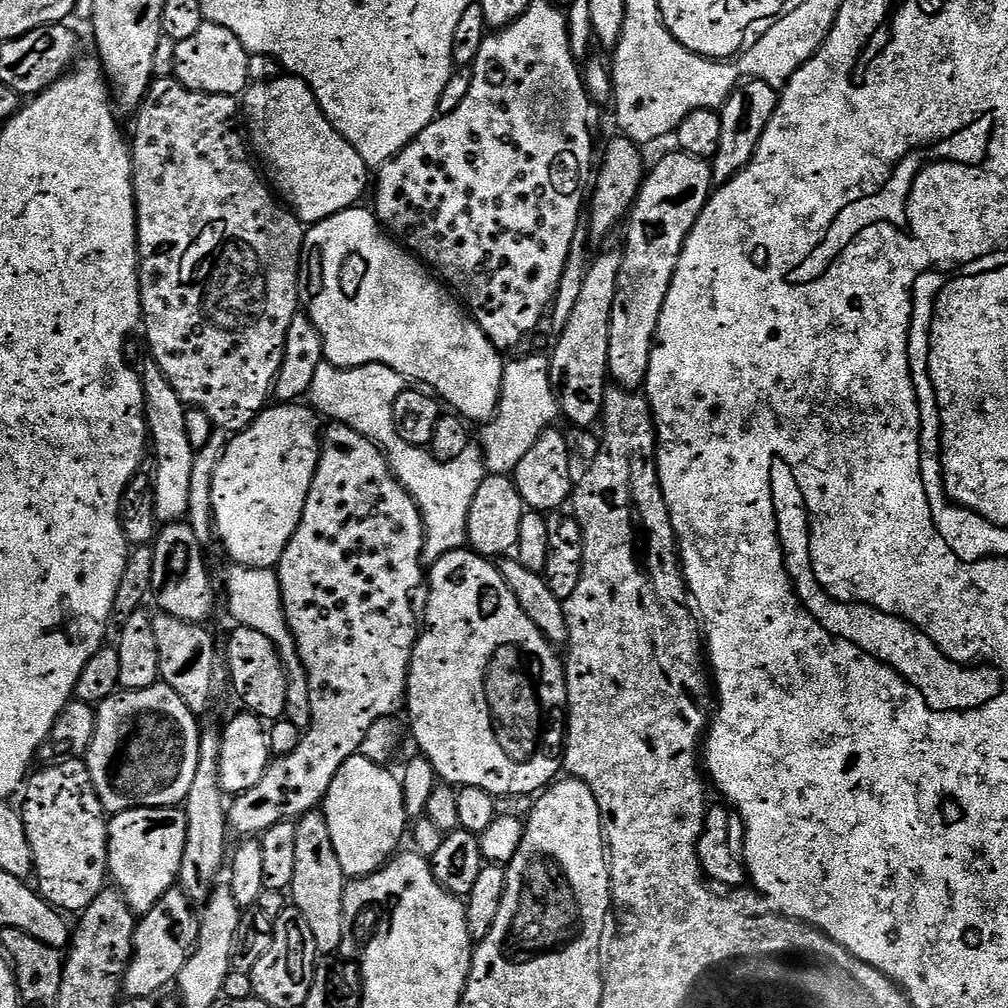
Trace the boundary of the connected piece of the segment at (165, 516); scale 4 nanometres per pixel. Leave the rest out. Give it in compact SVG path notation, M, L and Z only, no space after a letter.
M145 359L144 365L139 365L140 385L144 391L144 420L148 423L148 435L150 437L150 448L156 451L156 476L154 475L154 506L156 507L156 519L161 525L174 524L183 521L188 514L190 506L190 478L194 475L194 458L190 440L186 434L186 406L178 398L174 386L162 374L162 370L156 365L155 360Z

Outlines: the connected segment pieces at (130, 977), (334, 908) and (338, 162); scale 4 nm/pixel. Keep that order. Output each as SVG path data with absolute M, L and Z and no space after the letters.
M178 886L170 889L149 912L139 917L132 943L132 961L122 977L122 988L132 998L152 998L180 975L196 949L200 921L197 909Z
M313 810L295 821L298 838L294 846L294 882L290 900L306 918L314 934L317 953L336 954L344 944L344 886L346 877L335 854L323 811Z
M282 74L276 80L249 83L242 96L242 120L251 151L262 165L267 183L278 190L279 199L290 206L301 224L314 225L363 201L360 199L364 187L370 184L368 164L334 130L326 114L322 114L318 98L299 76Z

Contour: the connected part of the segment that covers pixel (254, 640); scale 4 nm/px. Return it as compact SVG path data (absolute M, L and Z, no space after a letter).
M239 626L233 627L228 636L228 646L223 647L222 656L228 659L228 676L232 679L232 688L247 711L253 712L265 722L281 719L286 710L286 690L288 689L288 671L274 642L258 630Z

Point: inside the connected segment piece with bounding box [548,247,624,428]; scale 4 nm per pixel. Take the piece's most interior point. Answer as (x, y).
(578, 366)

